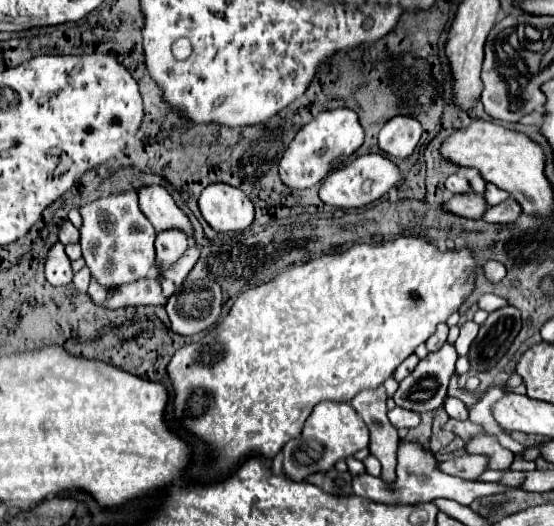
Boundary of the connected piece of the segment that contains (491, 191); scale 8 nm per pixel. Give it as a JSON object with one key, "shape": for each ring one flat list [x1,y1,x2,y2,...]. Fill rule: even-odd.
{"shape":[[488,183,488,187,486,187,486,193,484,193,484,197,486,197,486,201,488,201,490,205,496,205,496,203,502,203,502,201,506,201,506,199,508,199,510,195,508,195,506,191,498,189,496,185]]}

